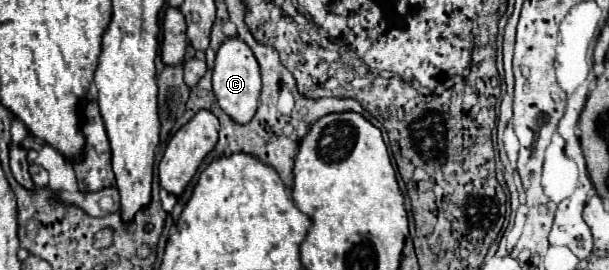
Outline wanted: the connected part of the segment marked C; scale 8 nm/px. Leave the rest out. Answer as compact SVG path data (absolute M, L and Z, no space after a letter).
M228 38L220 46L216 54L214 74L212 74L212 86L222 112L228 114L234 122L248 124L254 118L258 108L258 98L260 98L260 66L252 50L240 38Z

